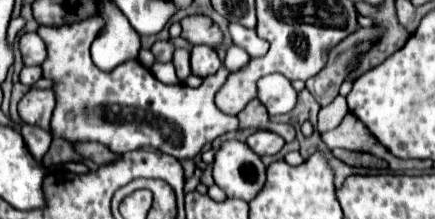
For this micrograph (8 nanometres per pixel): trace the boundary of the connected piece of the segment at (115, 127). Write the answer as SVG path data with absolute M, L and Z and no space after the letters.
M100 16L92 18L90 22L82 20L78 24L64 24L60 28L50 28L50 26L38 28L38 36L44 40L46 52L48 52L46 60L40 66L42 78L48 78L54 82L52 90L56 94L56 114L54 114L54 122L52 122L54 136L66 138L68 142L94 140L94 142L108 146L114 154L124 154L130 150L152 146L164 154L184 160L184 158L194 158L204 148L206 142L212 142L214 138L218 138L226 132L238 130L238 118L220 112L214 104L216 90L220 90L220 86L226 82L226 78L230 74L224 66L216 74L204 78L198 88L190 88L186 84L162 84L138 60L128 60L128 62L116 66L112 72L104 72L90 58L90 44L98 36L100 28L104 28L104 18L100 18Z

